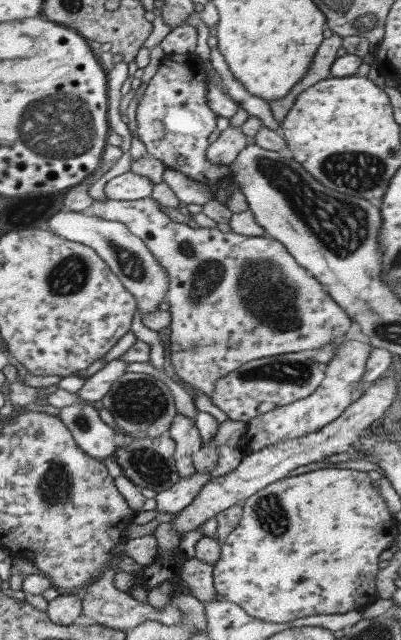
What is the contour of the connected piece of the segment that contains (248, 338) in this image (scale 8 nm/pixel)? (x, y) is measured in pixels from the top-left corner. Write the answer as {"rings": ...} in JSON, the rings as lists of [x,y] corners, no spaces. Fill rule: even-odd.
{"rings":[[[106,197],[101,202],[97,200],[91,201],[90,207],[84,211],[89,215],[96,215],[100,219],[108,219],[117,221],[126,226],[126,229],[136,237],[142,240],[142,243],[151,251],[156,261],[163,267],[167,273],[168,289],[165,293],[165,302],[168,303],[168,311],[170,315],[169,330],[169,348],[170,348],[170,365],[174,369],[174,373],[184,382],[191,385],[194,389],[201,391],[208,398],[214,391],[214,384],[217,379],[223,375],[234,371],[234,369],[243,365],[247,361],[260,359],[261,357],[270,357],[283,353],[296,353],[297,351],[312,351],[318,349],[327,343],[333,343],[337,339],[343,339],[346,331],[350,329],[352,320],[334,300],[325,293],[324,288],[316,279],[313,278],[305,269],[294,261],[294,258],[286,251],[286,248],[275,239],[262,235],[260,237],[250,235],[238,235],[234,232],[222,233],[215,228],[201,229],[186,226],[186,224],[176,223],[168,218],[166,214],[160,211],[160,205],[154,199],[145,197],[142,199],[132,200],[115,200]]]}

